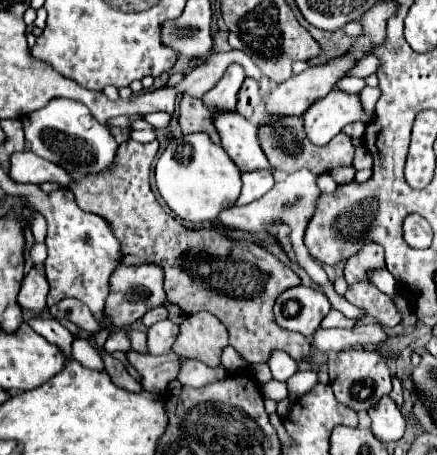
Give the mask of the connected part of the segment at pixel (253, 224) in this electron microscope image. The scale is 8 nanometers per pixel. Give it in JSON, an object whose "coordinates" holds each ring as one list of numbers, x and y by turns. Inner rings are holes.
{"coordinates":[[303,168,299,172,283,176,281,182,277,182,273,186,273,190,269,190,269,194,265,194,263,198,259,198,259,200,255,200,251,204,245,204,245,206,233,206,229,210,223,210,219,220,225,226,229,226,229,228,237,228,237,230,243,230,243,232,265,232,265,234,267,234,267,226,273,226,273,224,285,224,285,226,289,226,289,240,291,240,291,248,295,252,297,262,305,268,305,272,311,276,311,280,317,282,323,288,323,292,327,294,327,298,329,298,329,302,333,306,333,310,325,316,325,320,321,322,321,326,323,328,353,328,361,320,361,310,357,306,349,304,345,298,341,298,341,296,335,294,335,290,333,290,333,286,331,286,331,282,329,282,323,266,317,264,317,262,313,262,313,258,309,256,309,252,305,248,305,242,303,242,307,224,309,224,309,220,315,214,319,196,321,196,321,190,317,186,317,174,313,174,311,170],[353,318,359,318,359,320,353,320]]}

